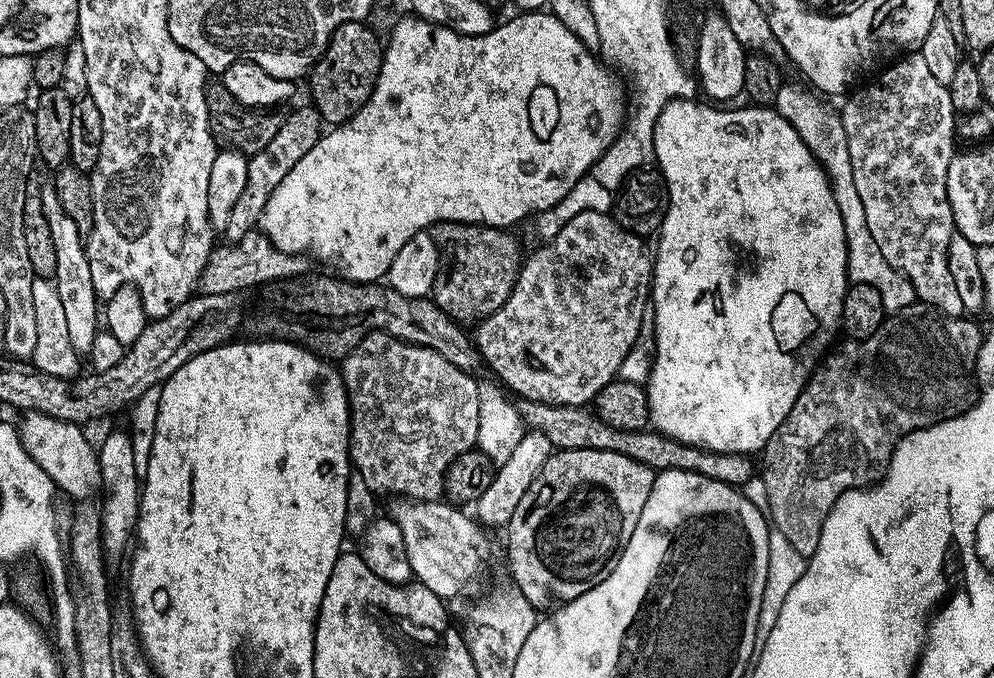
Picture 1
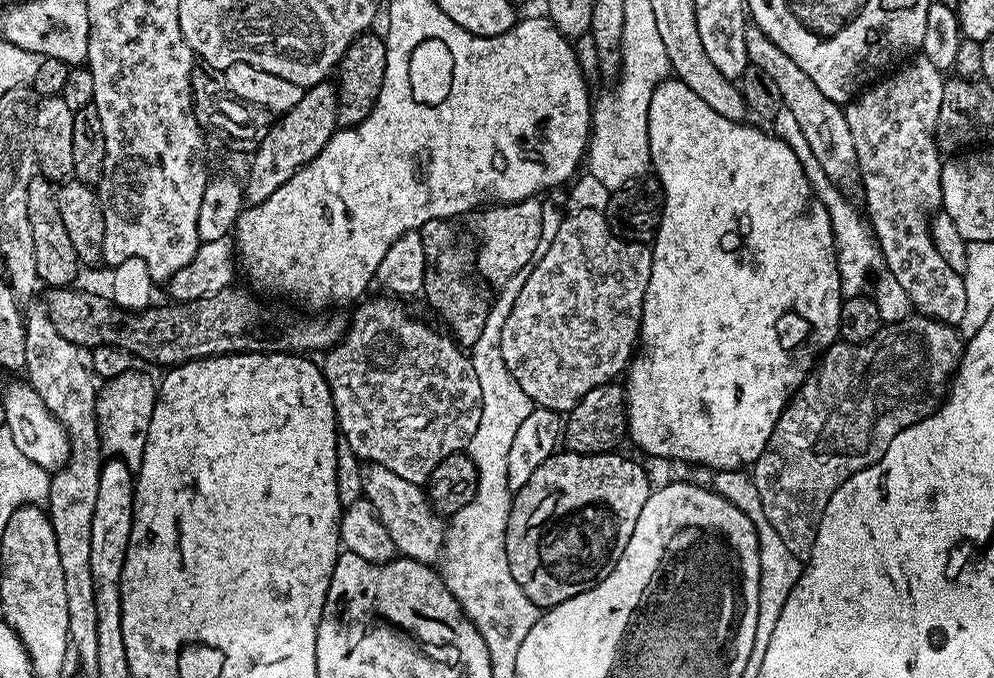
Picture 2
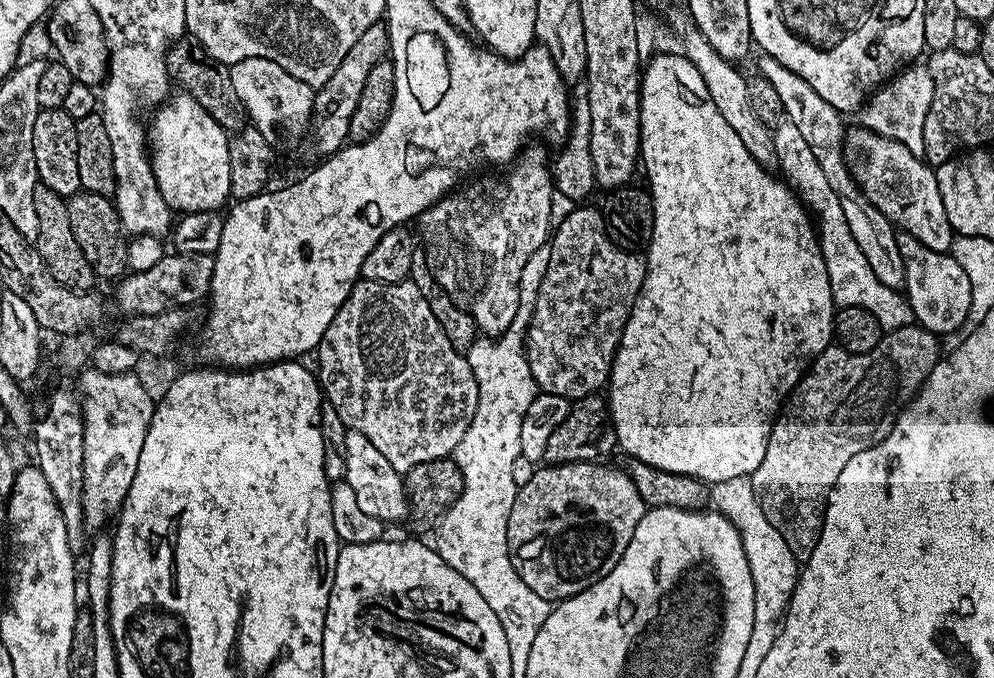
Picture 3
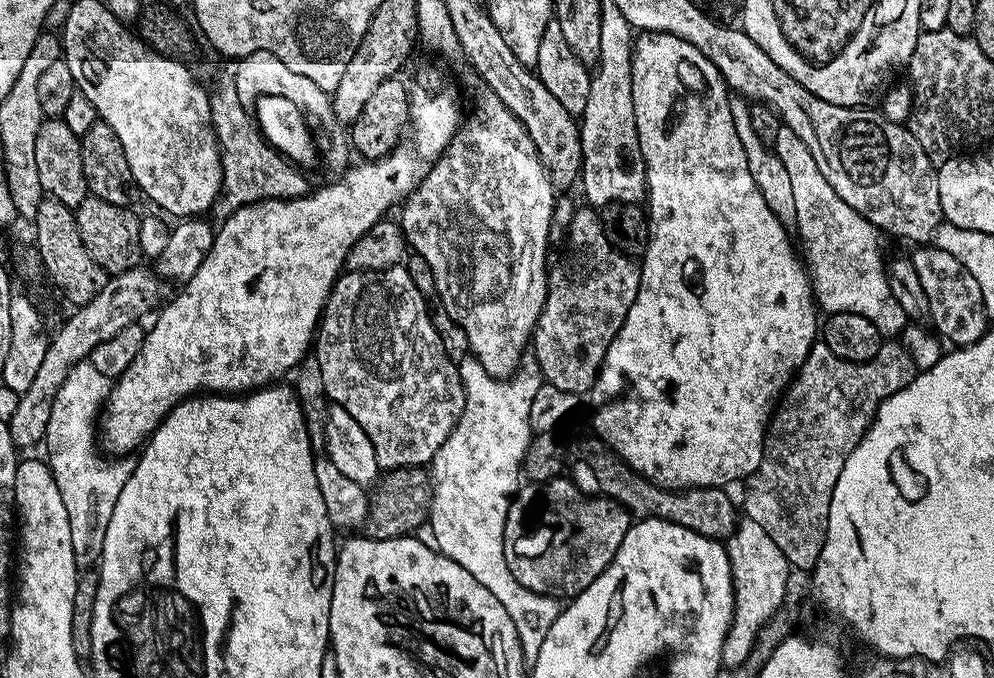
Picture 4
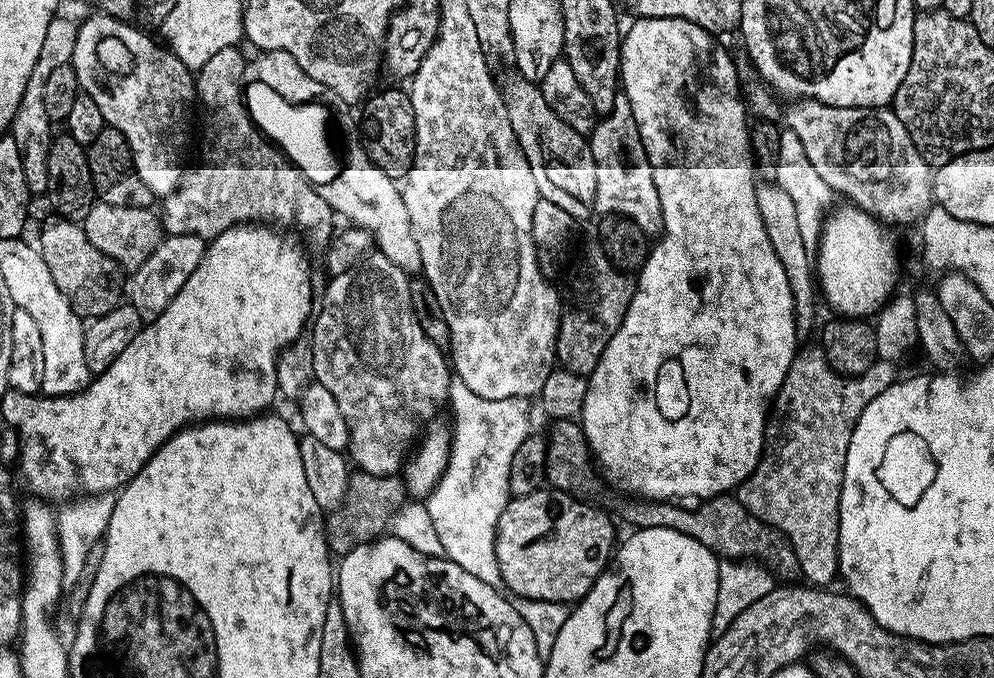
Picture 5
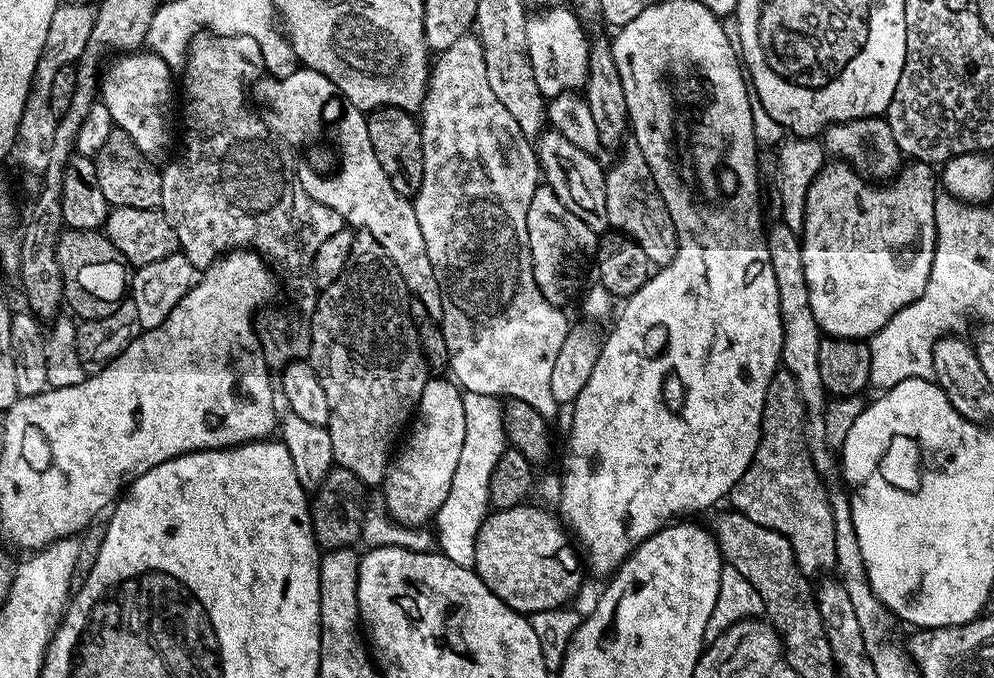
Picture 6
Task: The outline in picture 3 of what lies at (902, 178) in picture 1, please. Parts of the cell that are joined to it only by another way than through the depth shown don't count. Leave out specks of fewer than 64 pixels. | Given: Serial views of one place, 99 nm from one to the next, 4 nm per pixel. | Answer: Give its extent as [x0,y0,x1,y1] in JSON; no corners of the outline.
[859,63,974,334]

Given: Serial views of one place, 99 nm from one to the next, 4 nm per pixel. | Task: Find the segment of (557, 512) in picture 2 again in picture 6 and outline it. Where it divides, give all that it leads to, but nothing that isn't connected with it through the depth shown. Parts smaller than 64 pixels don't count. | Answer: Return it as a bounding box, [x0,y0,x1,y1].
[474,502,584,614]

